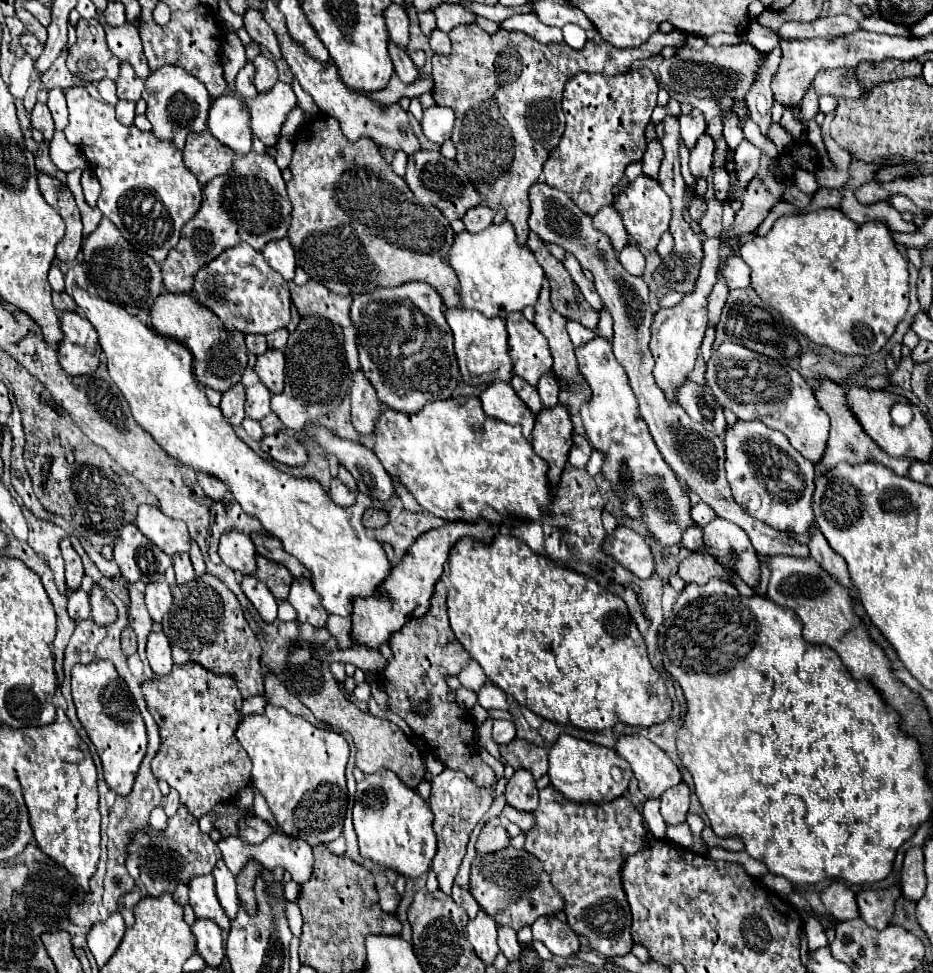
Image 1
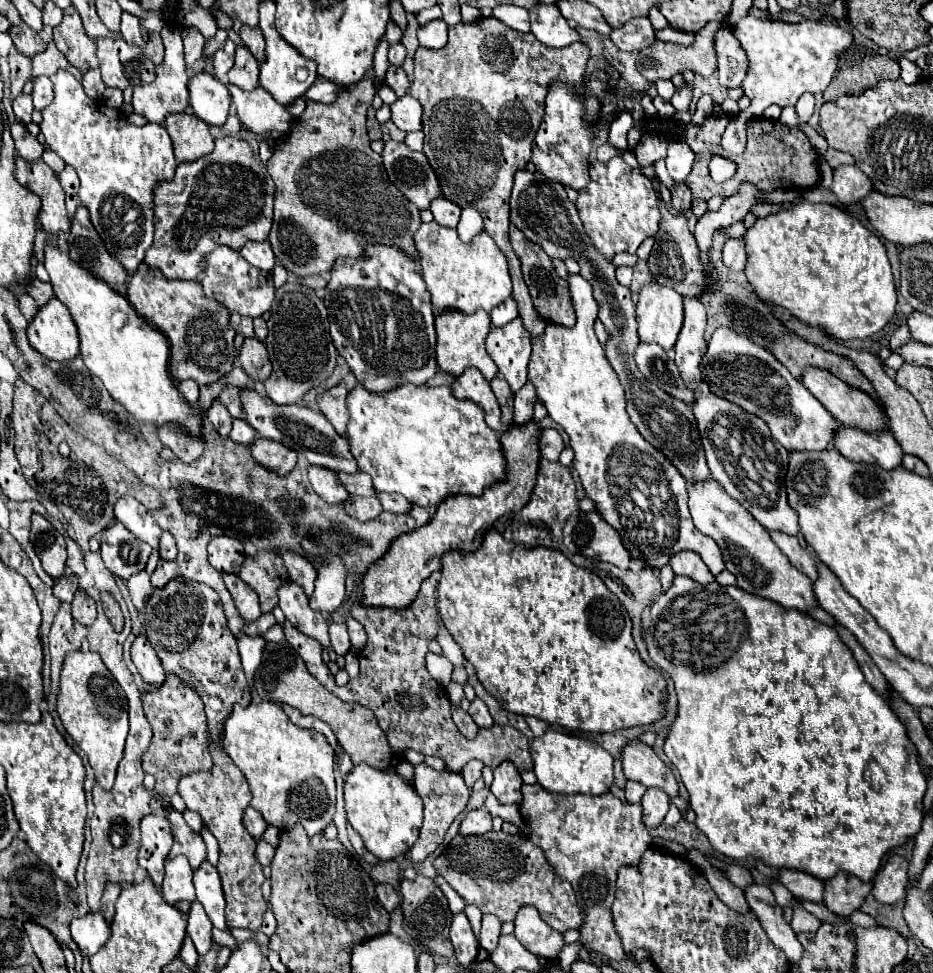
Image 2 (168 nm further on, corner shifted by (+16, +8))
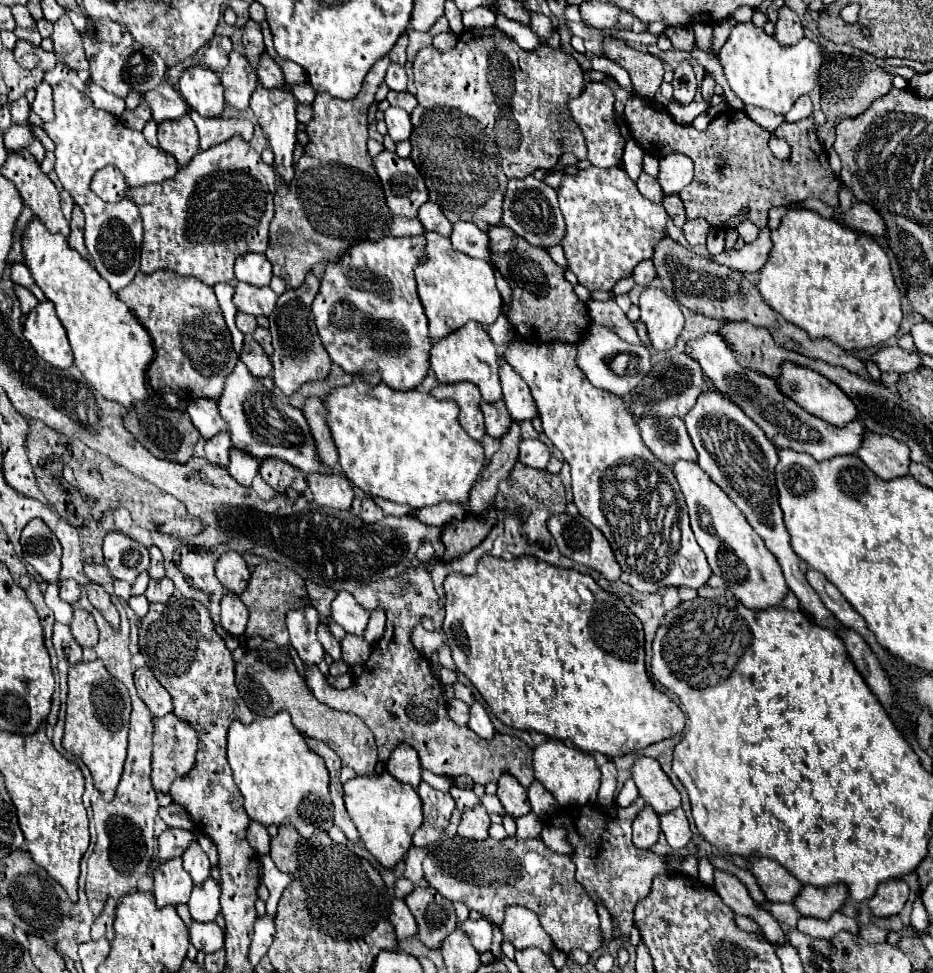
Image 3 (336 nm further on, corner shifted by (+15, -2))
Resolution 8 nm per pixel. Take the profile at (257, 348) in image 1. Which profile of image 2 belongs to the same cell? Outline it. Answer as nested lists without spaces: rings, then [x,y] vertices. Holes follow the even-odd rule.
[[[230,314],[230,324],[234,326],[236,332],[242,332],[246,338],[252,338],[254,336],[254,330],[252,330],[252,318],[250,316],[242,316],[242,314]]]

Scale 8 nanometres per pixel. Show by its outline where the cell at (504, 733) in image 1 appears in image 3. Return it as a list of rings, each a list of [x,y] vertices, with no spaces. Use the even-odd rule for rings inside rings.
[[[475,702],[475,704],[471,706],[469,728],[471,728],[475,734],[479,734],[481,738],[485,738],[485,740],[491,740],[491,738],[495,736],[495,728],[493,728],[493,724],[491,724],[491,718],[487,716],[485,708],[483,708],[479,702]]]

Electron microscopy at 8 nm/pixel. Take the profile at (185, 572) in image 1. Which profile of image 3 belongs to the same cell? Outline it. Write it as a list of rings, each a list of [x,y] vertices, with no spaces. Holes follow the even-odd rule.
[[[161,578],[161,580],[151,580],[149,588],[145,592],[145,596],[149,598],[149,602],[165,602],[169,600],[169,596],[173,594],[173,582],[169,578]]]

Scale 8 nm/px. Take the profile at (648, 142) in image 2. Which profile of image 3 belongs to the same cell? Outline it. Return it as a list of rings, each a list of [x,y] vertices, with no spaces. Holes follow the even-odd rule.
[[[641,172],[637,186],[639,186],[639,192],[645,194],[649,200],[661,200],[663,198],[663,192],[661,192],[661,186],[657,184],[657,178],[649,176],[647,172]]]

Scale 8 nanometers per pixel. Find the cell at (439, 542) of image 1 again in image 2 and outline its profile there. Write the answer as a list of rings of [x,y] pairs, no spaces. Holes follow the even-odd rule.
[[[528,422],[524,430],[516,430],[516,426],[510,426],[508,432],[500,436],[502,454],[506,458],[506,480],[496,482],[492,486],[484,488],[482,496],[456,496],[446,498],[440,502],[436,512],[432,514],[430,522],[422,528],[416,528],[410,534],[402,534],[392,542],[388,554],[380,558],[380,562],[372,564],[368,574],[362,580],[362,592],[364,592],[364,604],[368,606],[408,606],[412,598],[416,598],[420,584],[436,570],[440,570],[440,560],[450,550],[464,550],[474,552],[480,548],[484,534],[488,530],[504,532],[512,524],[512,518],[516,512],[526,506],[532,486],[536,484],[536,466],[540,460],[540,452],[536,446],[536,436],[540,434],[540,428],[534,422]]]

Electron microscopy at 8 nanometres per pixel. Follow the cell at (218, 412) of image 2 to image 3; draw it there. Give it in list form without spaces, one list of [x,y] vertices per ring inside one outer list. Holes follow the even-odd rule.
[[[219,432],[217,436],[213,436],[213,440],[207,440],[205,444],[205,458],[213,464],[219,466],[227,466],[229,464],[229,450],[231,450],[233,442],[229,440],[229,432]]]

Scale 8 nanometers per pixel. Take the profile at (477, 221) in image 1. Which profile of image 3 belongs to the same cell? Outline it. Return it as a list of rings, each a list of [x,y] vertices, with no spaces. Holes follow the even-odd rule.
[[[427,202],[419,208],[419,220],[425,226],[425,230],[437,232],[445,238],[449,238],[449,232],[453,230],[451,222],[447,220],[447,216],[441,212],[441,208],[435,202]]]

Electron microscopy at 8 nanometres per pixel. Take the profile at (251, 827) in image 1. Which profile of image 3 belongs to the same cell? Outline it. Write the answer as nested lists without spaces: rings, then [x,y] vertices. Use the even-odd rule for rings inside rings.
[[[251,822],[249,828],[247,828],[247,840],[249,840],[249,844],[255,848],[255,852],[259,856],[269,852],[269,834],[267,834],[267,828],[263,824]]]

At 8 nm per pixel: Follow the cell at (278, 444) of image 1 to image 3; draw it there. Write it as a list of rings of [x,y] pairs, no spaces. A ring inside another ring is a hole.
[[[269,458],[269,460],[261,462],[259,474],[279,494],[285,494],[289,488],[303,494],[305,488],[307,488],[305,474],[301,470],[293,468],[291,464],[285,464],[283,460],[277,460],[277,458]]]

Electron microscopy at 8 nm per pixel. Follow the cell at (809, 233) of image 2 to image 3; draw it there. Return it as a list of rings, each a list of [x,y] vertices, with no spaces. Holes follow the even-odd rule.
[[[813,210],[787,212],[781,226],[771,232],[773,248],[769,252],[767,264],[761,268],[759,292],[763,300],[785,320],[797,324],[813,338],[829,338],[833,344],[845,350],[871,348],[889,340],[897,334],[901,324],[901,298],[895,286],[889,258],[875,238],[865,236],[853,228],[839,224],[837,220],[827,220]]]

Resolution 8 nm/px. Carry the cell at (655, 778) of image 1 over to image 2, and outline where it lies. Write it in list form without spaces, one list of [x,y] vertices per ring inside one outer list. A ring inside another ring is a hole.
[[[634,742],[622,748],[624,774],[628,780],[636,780],[648,788],[660,788],[668,798],[678,796],[678,784],[672,770],[656,756],[656,752],[642,744]]]

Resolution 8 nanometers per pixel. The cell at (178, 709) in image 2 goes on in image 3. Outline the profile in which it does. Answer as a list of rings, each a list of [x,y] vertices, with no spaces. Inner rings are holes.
[[[167,714],[163,718],[155,718],[155,732],[153,732],[153,772],[151,772],[151,780],[153,780],[153,788],[161,790],[161,792],[169,792],[169,786],[173,780],[187,776],[189,770],[195,764],[195,756],[197,756],[197,748],[199,748],[199,740],[197,740],[197,732],[193,726],[185,724],[185,720],[181,720],[177,714]]]

